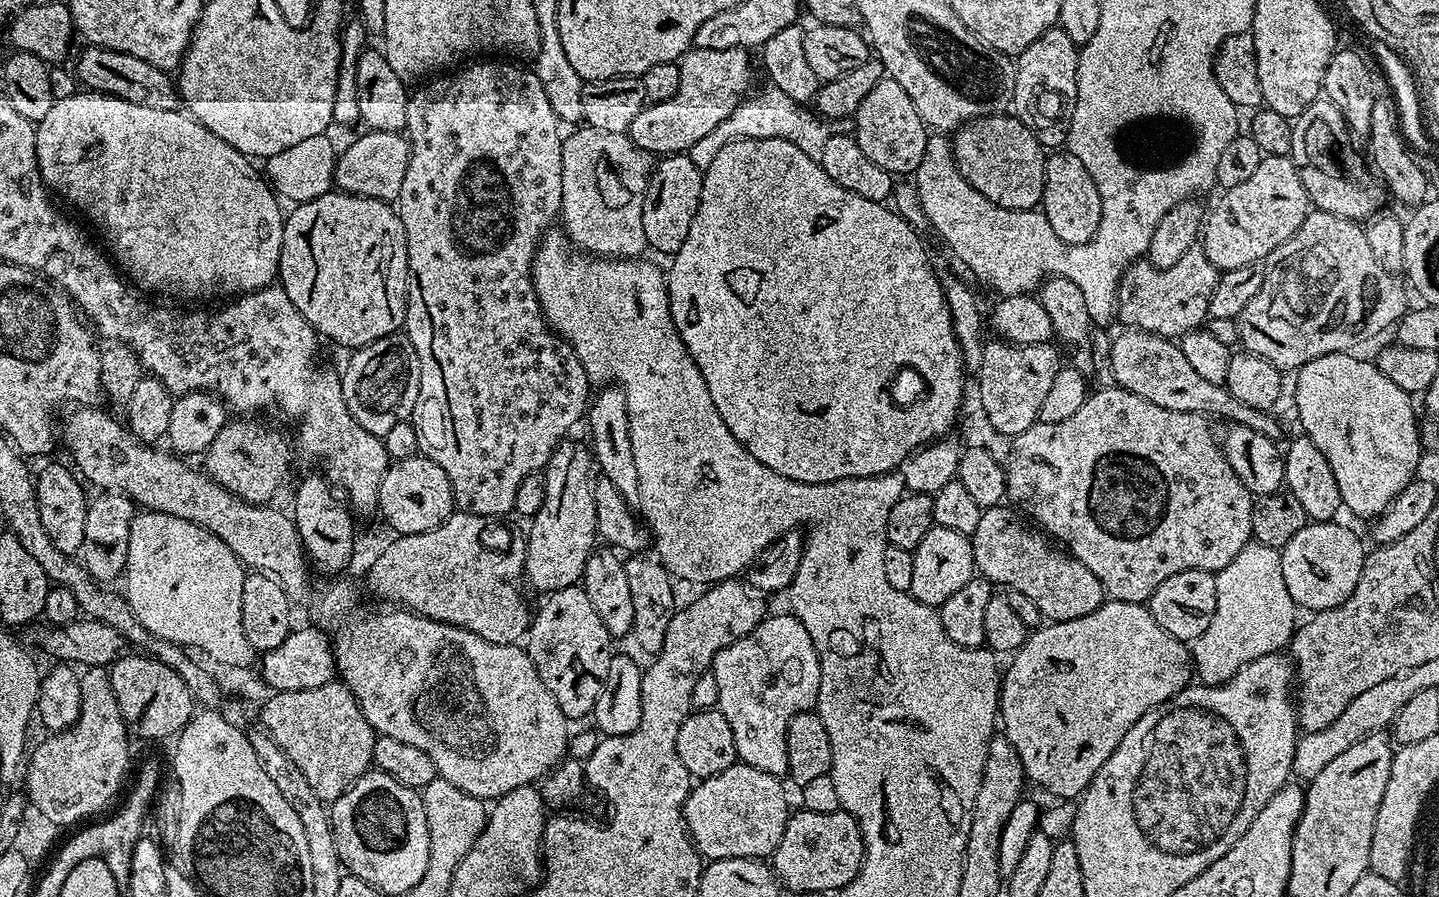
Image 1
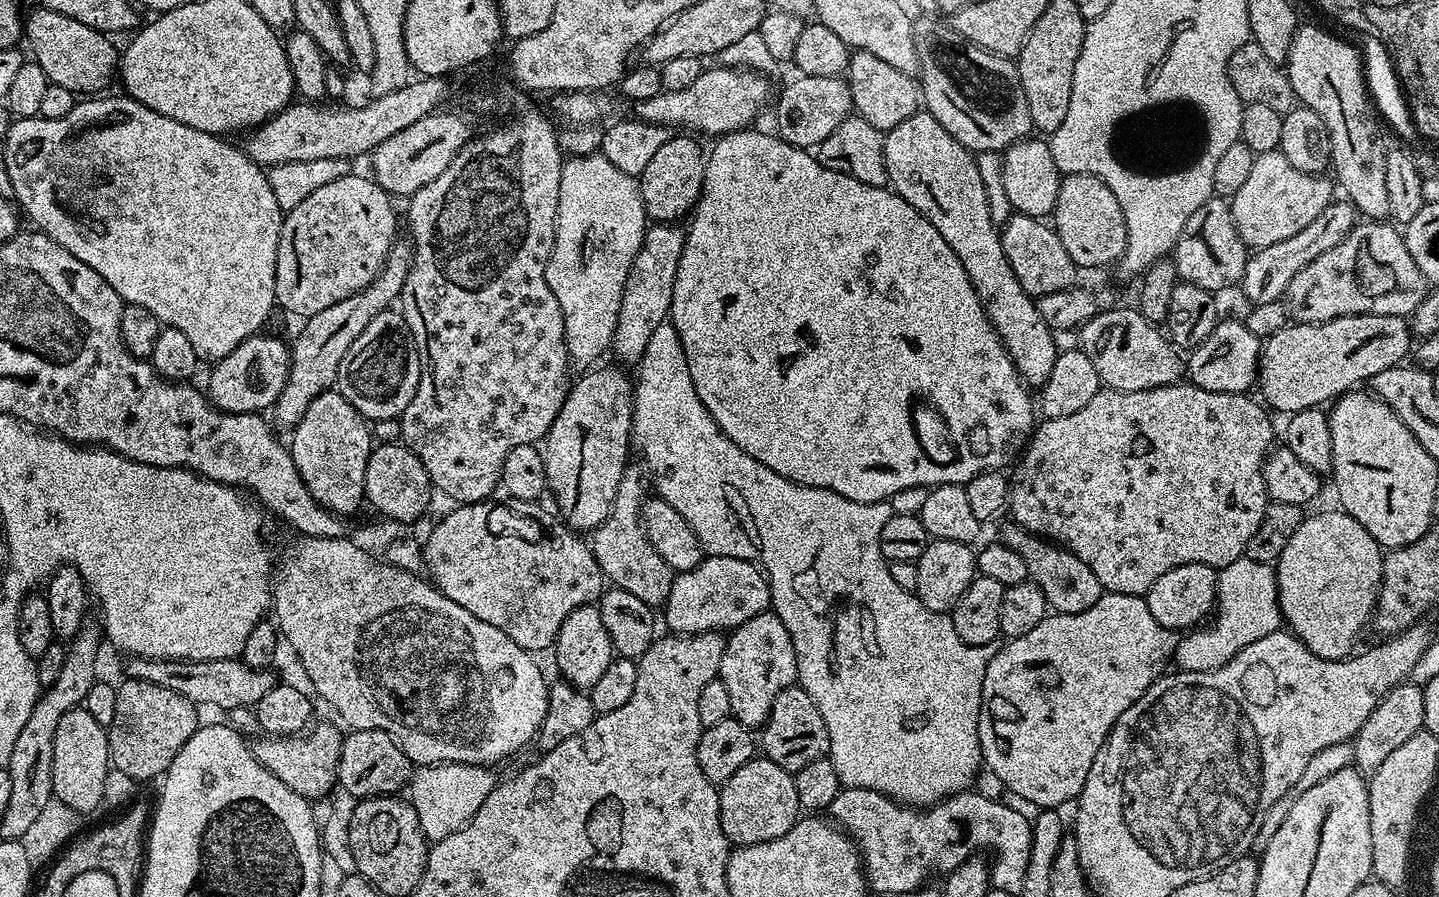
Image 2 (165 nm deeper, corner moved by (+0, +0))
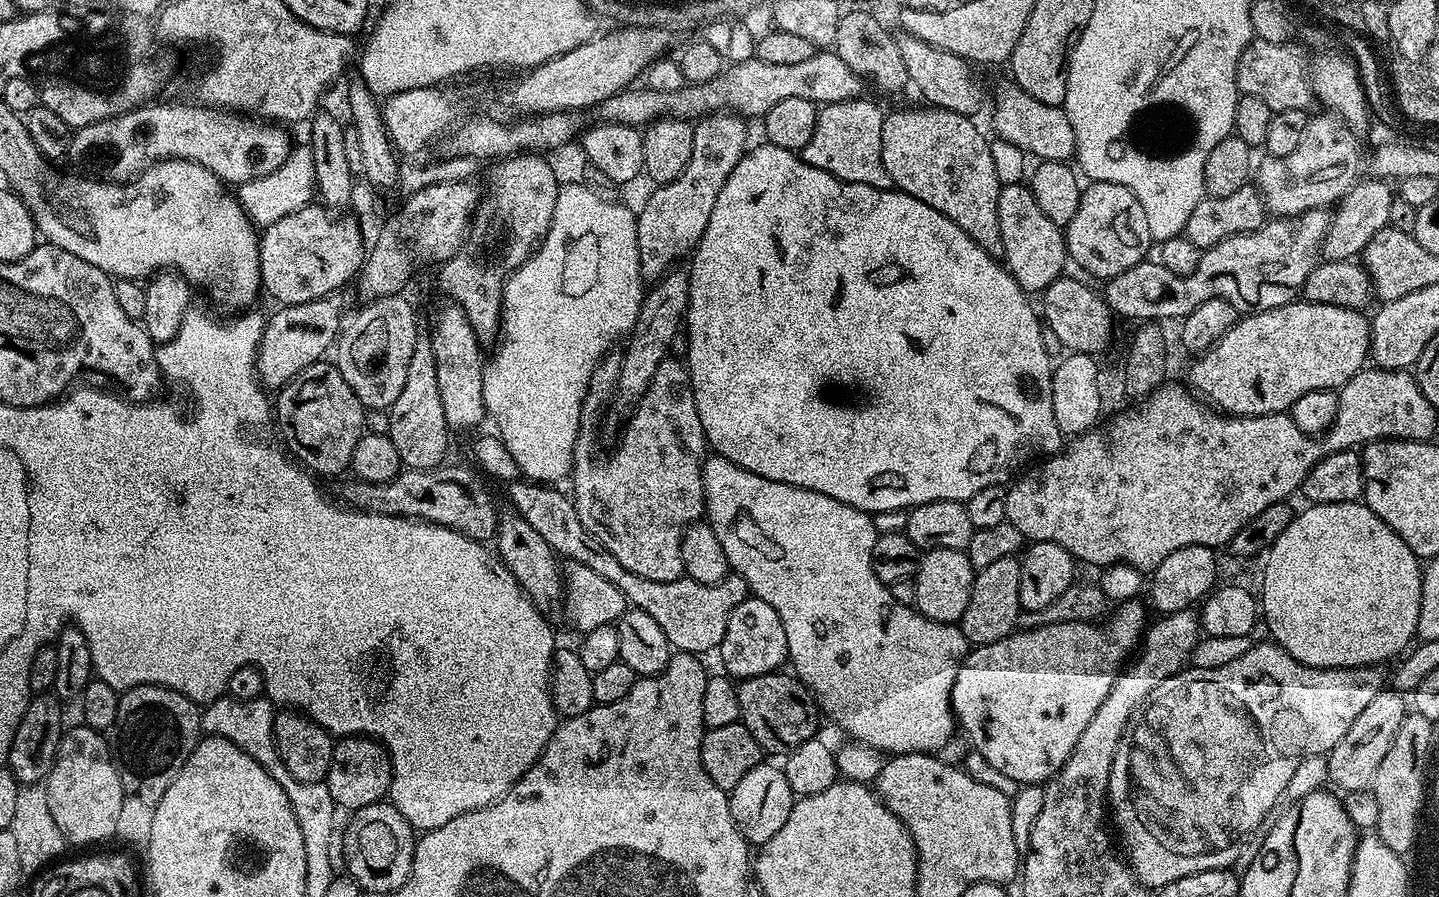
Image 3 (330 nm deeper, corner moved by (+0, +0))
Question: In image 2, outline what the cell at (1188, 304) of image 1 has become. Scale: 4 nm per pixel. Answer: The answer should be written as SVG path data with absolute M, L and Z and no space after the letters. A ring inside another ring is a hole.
M1213 194L1206 202L1202 202L1202 206L1198 206L1198 210L1194 210L1194 214L1190 214L1186 226L1182 226L1182 234L1178 238L1174 253L1176 274L1185 284L1202 286L1207 292L1220 294L1223 288L1228 288L1231 284L1232 287L1239 285L1242 274L1246 270L1249 255L1248 245L1245 244L1244 239L1241 238L1234 226L1231 203L1227 199Z

